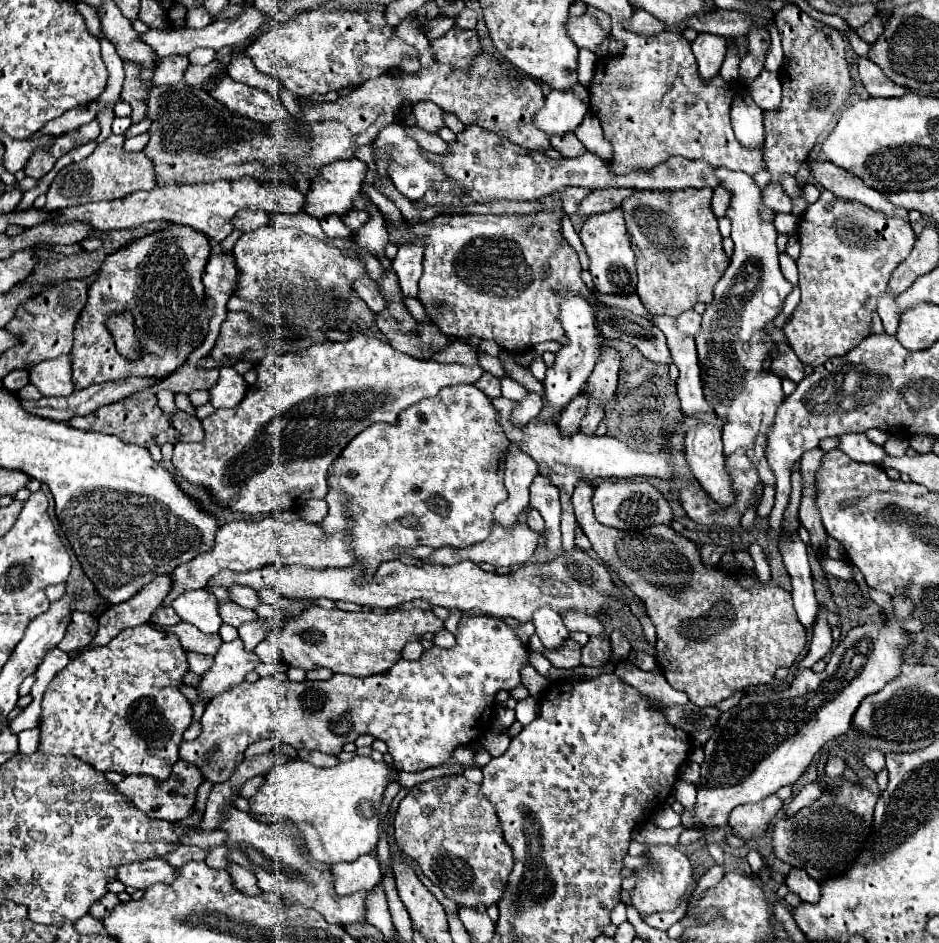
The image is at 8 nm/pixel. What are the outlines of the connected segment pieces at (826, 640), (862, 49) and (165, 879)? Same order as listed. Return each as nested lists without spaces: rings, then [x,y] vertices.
[[[822,606],[820,614],[816,618],[816,624],[814,624],[814,636],[812,636],[812,642],[810,642],[810,650],[802,658],[802,662],[798,664],[796,674],[806,670],[806,668],[812,668],[820,658],[824,658],[830,652],[832,642],[834,640],[832,640],[832,626],[828,624],[828,608]]]
[[[854,30],[848,32],[848,40],[850,40],[850,44],[852,44],[852,48],[854,48],[854,52],[856,52],[858,56],[862,56],[862,58],[866,56],[866,58],[868,58],[868,54],[870,54],[870,46],[868,46],[862,38],[858,38]]]
[[[158,858],[122,866],[122,870],[118,870],[118,880],[126,886],[146,890],[154,884],[172,884],[178,878],[178,870],[180,868],[174,868],[166,860]]]

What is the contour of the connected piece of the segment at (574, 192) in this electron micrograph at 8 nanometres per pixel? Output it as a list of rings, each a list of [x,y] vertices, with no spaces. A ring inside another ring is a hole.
[[[566,188],[562,192],[562,210],[566,214],[574,214],[578,204],[582,202],[582,198],[586,198],[590,192],[588,190],[582,190],[582,188]]]

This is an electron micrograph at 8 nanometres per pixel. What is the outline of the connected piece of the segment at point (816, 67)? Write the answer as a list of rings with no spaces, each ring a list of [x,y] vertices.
[[[788,4],[778,10],[774,22],[780,30],[784,46],[784,64],[778,72],[782,82],[782,106],[778,112],[764,112],[764,166],[772,180],[764,188],[762,196],[770,210],[790,214],[792,202],[786,196],[780,178],[786,174],[794,176],[798,172],[820,134],[828,128],[832,116],[846,106],[852,92],[852,78],[844,60],[846,44],[836,28],[808,16],[796,4]]]

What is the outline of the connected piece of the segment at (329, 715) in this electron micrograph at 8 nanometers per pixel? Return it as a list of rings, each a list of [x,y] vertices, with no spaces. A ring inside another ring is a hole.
[[[464,616],[456,632],[456,646],[432,646],[420,660],[398,660],[388,672],[378,676],[354,678],[334,674],[326,682],[290,682],[278,678],[260,678],[258,682],[242,682],[210,700],[200,720],[202,734],[192,742],[180,744],[180,756],[194,762],[206,780],[226,782],[236,766],[244,760],[244,750],[258,740],[278,738],[296,750],[318,750],[324,754],[340,754],[342,746],[354,742],[362,734],[372,734],[388,744],[398,772],[422,772],[426,768],[446,764],[458,746],[477,741],[484,733],[478,722],[490,720],[495,711],[495,696],[500,690],[512,690],[522,684],[520,670],[528,664],[528,648],[518,638],[516,630],[504,620],[492,616]]]

